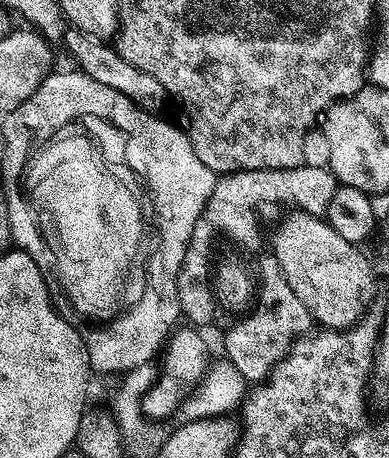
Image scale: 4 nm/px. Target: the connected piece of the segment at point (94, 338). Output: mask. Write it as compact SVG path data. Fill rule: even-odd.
M72 68L65 74L49 74L34 96L28 99L28 106L34 104L44 108L44 104L38 102L50 102L50 106L66 110L66 114L96 114L98 118L110 118L130 134L126 164L130 164L134 172L132 195L140 204L140 219L144 221L147 237L148 234L152 237L148 263L144 266L144 287L140 290L140 299L129 306L127 303L115 318L92 328L96 330L83 331L89 367L95 373L97 370L100 374L123 376L139 365L151 363L181 321L176 283L178 268L182 256L186 256L194 224L198 224L198 216L202 216L202 208L214 188L217 175L198 160L198 152L194 152L187 133L181 127L179 130L155 118L155 113L136 106L114 88L98 84L79 68Z

